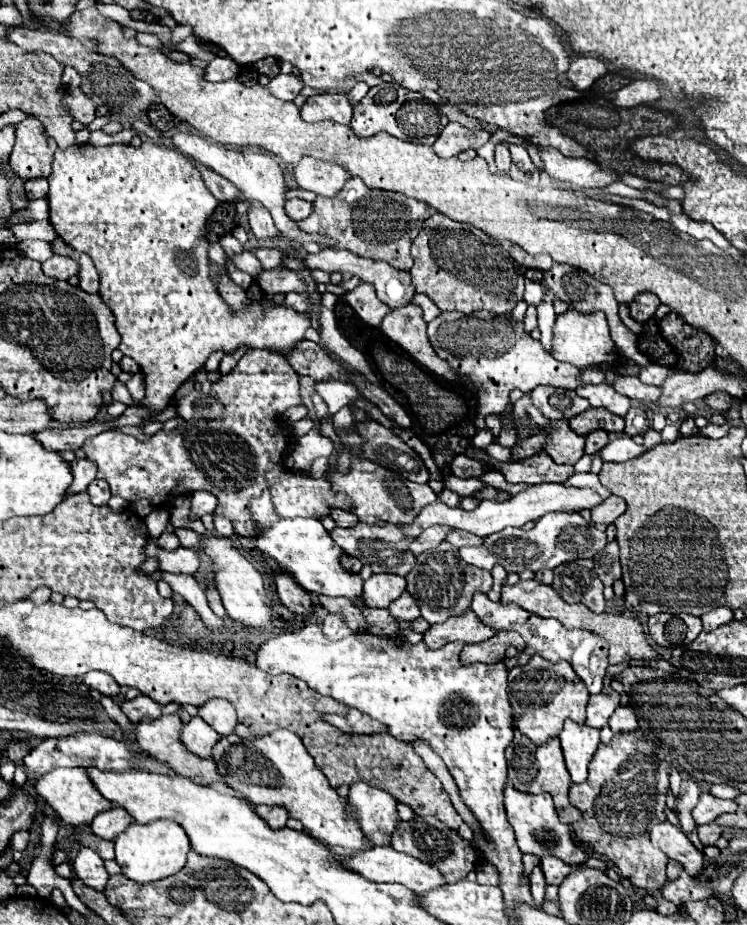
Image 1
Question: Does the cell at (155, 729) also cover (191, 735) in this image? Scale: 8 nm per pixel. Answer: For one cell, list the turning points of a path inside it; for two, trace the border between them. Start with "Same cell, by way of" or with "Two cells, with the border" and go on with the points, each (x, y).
Two cells, with the border (183, 724), (180, 736), (182, 744), (190, 752), (196, 754), (196, 756), (212, 759)

